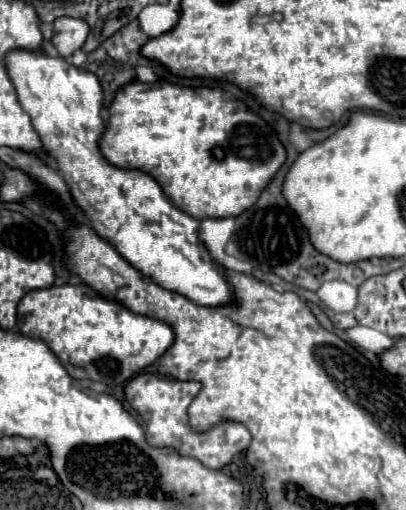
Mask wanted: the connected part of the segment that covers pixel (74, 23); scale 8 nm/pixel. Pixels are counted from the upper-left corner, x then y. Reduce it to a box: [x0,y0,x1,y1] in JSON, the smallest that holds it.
[53,16,89,58]

